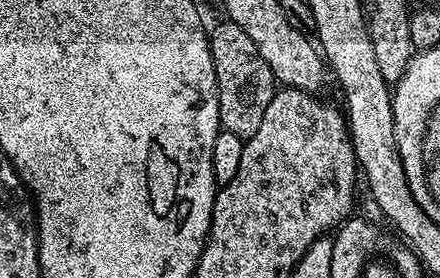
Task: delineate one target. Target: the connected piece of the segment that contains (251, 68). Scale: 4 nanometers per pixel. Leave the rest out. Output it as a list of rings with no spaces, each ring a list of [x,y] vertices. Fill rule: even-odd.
[[[221,20],[208,30],[212,64],[216,68],[216,88],[218,89],[218,125],[221,129],[233,132],[235,136],[248,139],[256,136],[268,104],[272,104],[276,93],[276,83],[272,68],[264,64],[264,56],[256,52],[256,44],[248,37],[248,32],[240,24]]]

